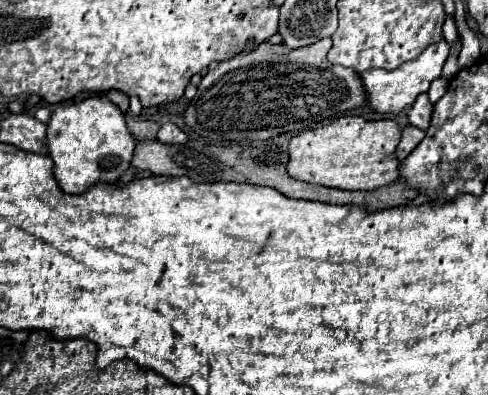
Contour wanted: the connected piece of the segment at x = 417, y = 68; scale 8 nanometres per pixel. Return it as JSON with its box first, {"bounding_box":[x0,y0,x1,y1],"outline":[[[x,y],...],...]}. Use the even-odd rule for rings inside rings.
{"bounding_box":[360,39,450,115],"outline":[[[442,39],[440,43],[432,43],[432,47],[428,47],[424,51],[424,55],[418,55],[412,63],[400,65],[396,71],[372,69],[372,71],[366,71],[366,73],[360,73],[360,79],[364,83],[364,91],[368,95],[366,107],[372,109],[372,111],[378,111],[378,113],[394,113],[394,115],[404,111],[406,107],[410,107],[416,101],[416,97],[420,93],[428,91],[430,83],[440,75],[442,65],[446,63],[448,55],[450,55],[450,47]]]}

